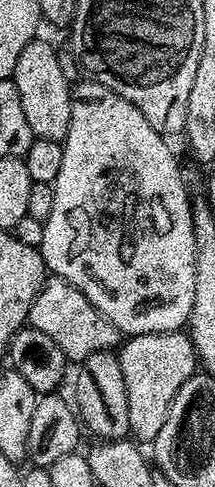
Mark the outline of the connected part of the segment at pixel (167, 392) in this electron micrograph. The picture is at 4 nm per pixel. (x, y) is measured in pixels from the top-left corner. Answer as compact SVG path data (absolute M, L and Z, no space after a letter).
M182 330L169 333L145 333L130 336L118 348L121 377L125 377L125 393L129 393L129 425L136 440L153 441L169 417L173 397L196 374L195 346L190 334Z

